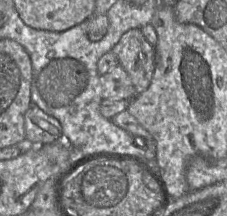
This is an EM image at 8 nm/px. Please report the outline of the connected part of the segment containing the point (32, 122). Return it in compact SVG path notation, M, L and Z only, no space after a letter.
M31 101L25 113L26 138L35 145L60 142L64 139L60 122Z

